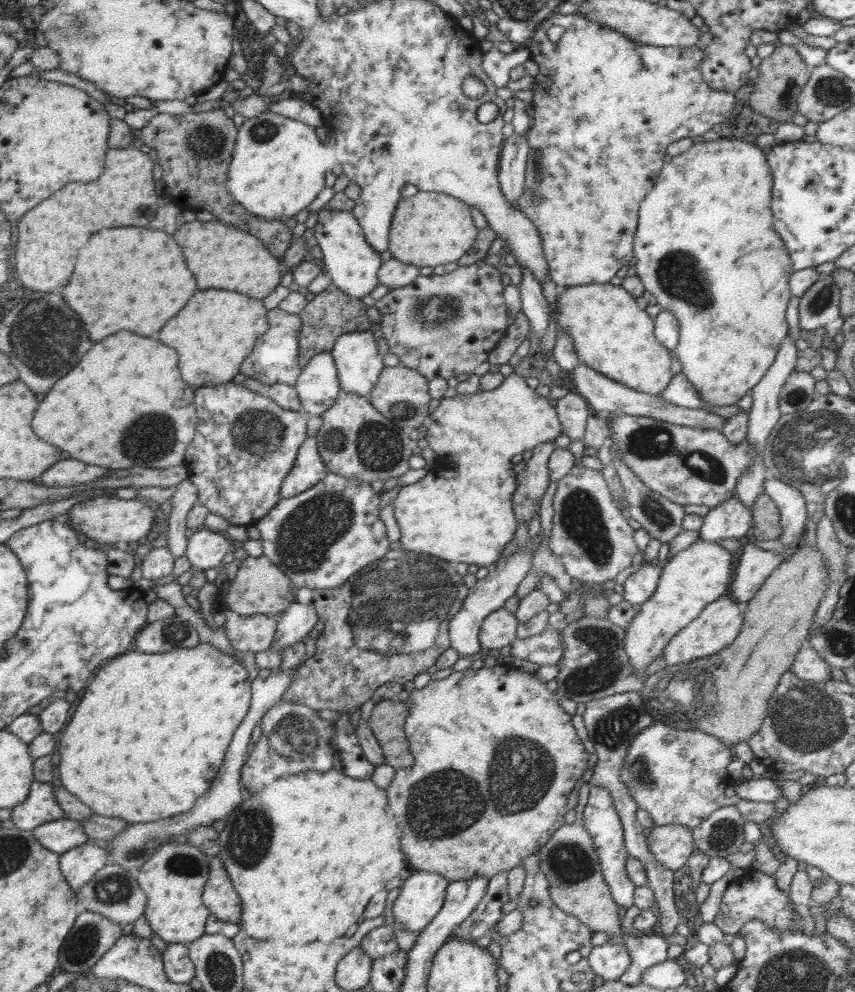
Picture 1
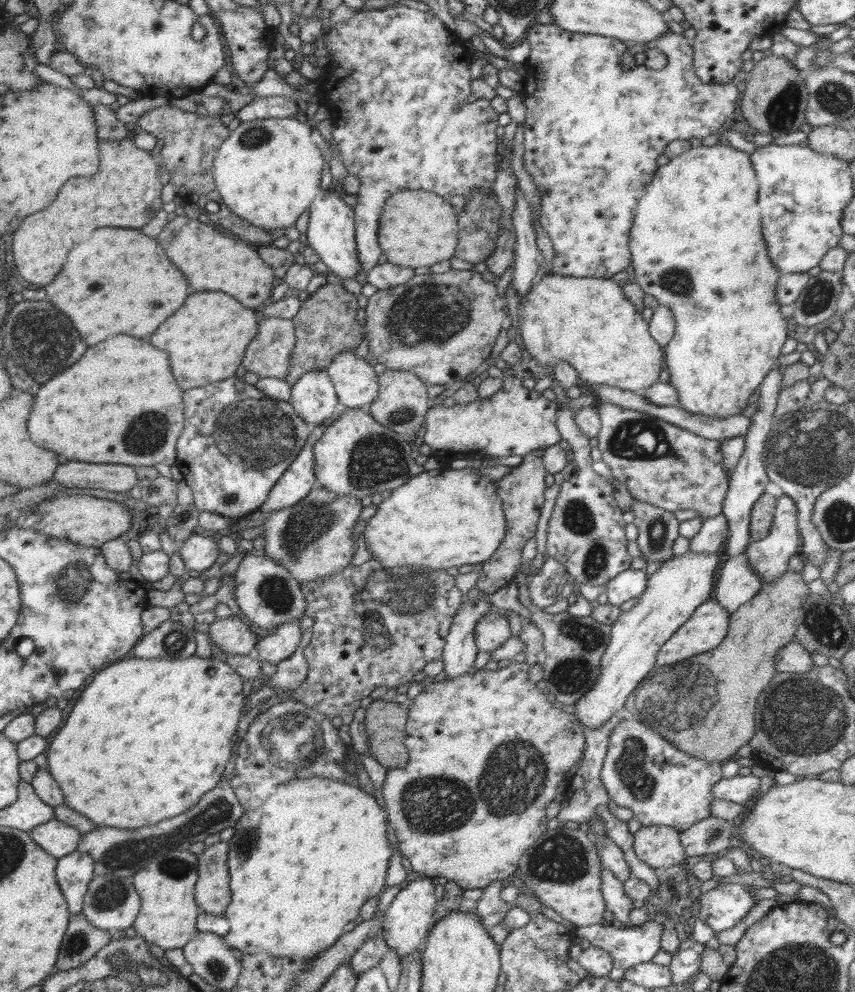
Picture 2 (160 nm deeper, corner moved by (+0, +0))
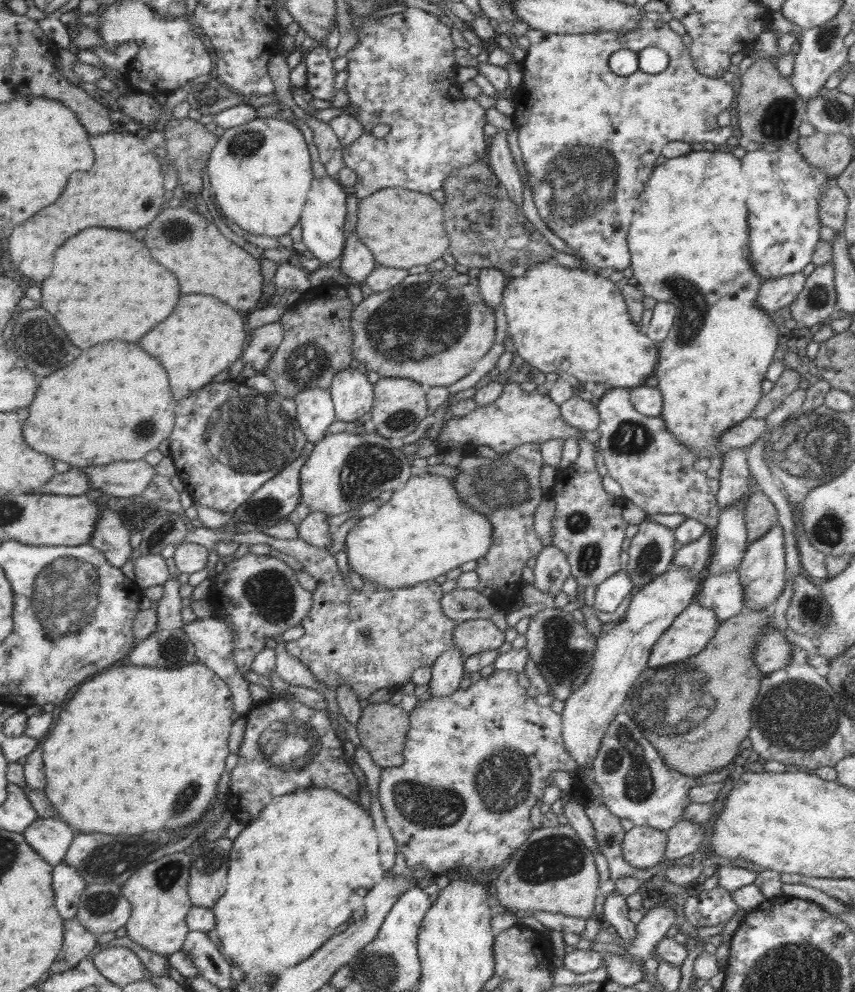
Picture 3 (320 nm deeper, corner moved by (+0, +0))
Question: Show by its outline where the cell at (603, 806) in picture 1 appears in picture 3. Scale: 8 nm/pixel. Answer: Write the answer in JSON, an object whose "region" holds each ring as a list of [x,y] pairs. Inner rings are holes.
{"region":[[[614,890],[613,893],[606,895],[602,910],[604,925],[612,925],[621,940],[630,942],[636,936],[637,924],[628,919],[629,908],[626,905],[626,896]]]}

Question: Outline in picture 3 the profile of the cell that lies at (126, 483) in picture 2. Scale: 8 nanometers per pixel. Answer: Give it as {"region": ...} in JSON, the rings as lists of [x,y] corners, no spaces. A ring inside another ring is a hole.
{"region":[[[144,459],[117,461],[106,465],[80,468],[88,477],[92,489],[117,498],[130,498],[143,494],[153,476],[154,468]]]}

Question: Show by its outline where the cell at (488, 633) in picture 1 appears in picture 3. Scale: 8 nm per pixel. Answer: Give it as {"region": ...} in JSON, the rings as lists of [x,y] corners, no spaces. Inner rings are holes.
{"region":[[[483,618],[458,622],[452,633],[453,645],[461,650],[463,656],[472,656],[486,650],[497,650],[505,642],[505,633],[494,622]]]}

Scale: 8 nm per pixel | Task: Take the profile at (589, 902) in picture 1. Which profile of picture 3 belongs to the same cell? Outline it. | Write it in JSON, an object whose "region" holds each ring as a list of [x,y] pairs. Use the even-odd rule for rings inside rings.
{"region":[[[546,824],[532,831],[508,862],[491,880],[491,892],[500,902],[501,909],[514,913],[519,910],[543,910],[564,916],[590,919],[595,916],[594,905],[598,890],[598,870],[590,850],[570,825]]]}

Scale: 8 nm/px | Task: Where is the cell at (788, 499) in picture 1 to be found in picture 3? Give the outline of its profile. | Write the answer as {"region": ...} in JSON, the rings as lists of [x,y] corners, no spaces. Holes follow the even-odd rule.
{"region":[[[779,523],[775,524],[762,538],[749,543],[736,571],[744,589],[744,602],[747,609],[761,610],[761,608],[773,606],[787,583],[784,535]]]}

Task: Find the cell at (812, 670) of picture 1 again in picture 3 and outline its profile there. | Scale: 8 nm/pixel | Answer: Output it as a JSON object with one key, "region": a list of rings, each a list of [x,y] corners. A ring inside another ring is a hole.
{"region":[[[778,630],[766,633],[753,648],[753,661],[760,673],[768,674],[789,665],[794,644]]]}

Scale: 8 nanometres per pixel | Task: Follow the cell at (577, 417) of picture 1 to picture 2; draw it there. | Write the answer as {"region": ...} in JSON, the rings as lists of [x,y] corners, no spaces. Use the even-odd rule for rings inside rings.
{"region":[[[585,390],[580,397],[569,399],[567,402],[557,403],[557,429],[562,439],[569,444],[569,457],[576,470],[572,470],[571,478],[564,478],[564,482],[560,482],[560,491],[556,494],[555,506],[548,521],[547,529],[547,553],[548,557],[558,559],[564,568],[568,571],[571,580],[576,584],[590,584],[592,586],[600,586],[611,581],[617,574],[630,569],[632,557],[628,554],[626,545],[628,540],[624,534],[624,528],[627,525],[622,519],[623,511],[618,507],[614,495],[612,495],[613,485],[602,476],[593,471],[592,457],[590,450],[594,442],[590,440],[577,425],[574,420],[575,410],[577,408],[596,406],[597,396],[590,390]]]}

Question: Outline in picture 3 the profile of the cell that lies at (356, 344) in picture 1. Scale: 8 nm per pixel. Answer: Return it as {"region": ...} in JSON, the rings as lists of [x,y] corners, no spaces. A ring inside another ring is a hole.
{"region":[[[345,368],[335,374],[329,389],[335,408],[335,418],[342,422],[357,422],[371,411],[374,402],[373,384],[368,381],[368,372],[362,373],[357,368]]]}

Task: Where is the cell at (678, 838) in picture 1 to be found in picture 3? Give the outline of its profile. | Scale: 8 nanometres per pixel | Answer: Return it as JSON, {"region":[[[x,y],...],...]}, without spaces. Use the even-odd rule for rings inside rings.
{"region":[[[635,826],[625,832],[623,838],[624,860],[636,868],[652,868],[666,860],[666,841],[665,831],[648,826]]]}

